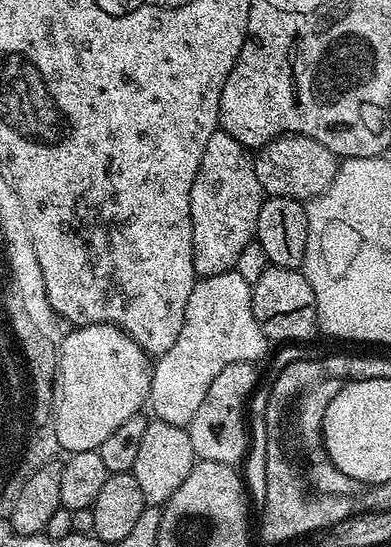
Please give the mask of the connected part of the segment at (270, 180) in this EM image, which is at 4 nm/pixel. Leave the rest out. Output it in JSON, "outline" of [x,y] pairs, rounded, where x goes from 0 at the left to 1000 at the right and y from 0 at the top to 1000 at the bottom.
{"outline":[[[716,247],[711,254],[696,254],[683,267],[655,278],[647,307],[652,324],[662,324],[662,338],[680,358],[734,360],[737,364],[767,364],[788,367],[808,356],[821,356],[847,338],[867,303],[867,285],[847,280],[836,265],[816,265],[816,258],[788,254],[780,247]]]}

